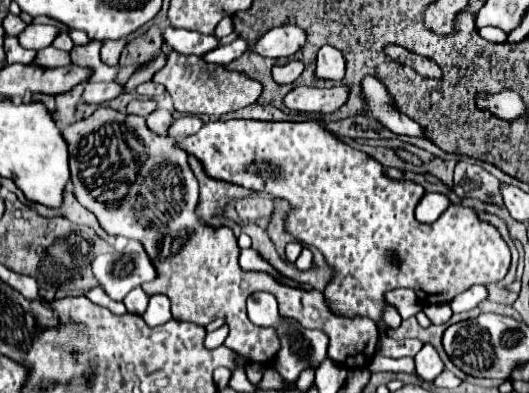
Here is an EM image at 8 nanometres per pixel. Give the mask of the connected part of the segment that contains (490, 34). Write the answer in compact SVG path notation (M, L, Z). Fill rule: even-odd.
M482 27L480 35L488 41L494 41L494 43L504 43L506 37L508 37L506 31L500 31L500 29L494 29L494 27Z

